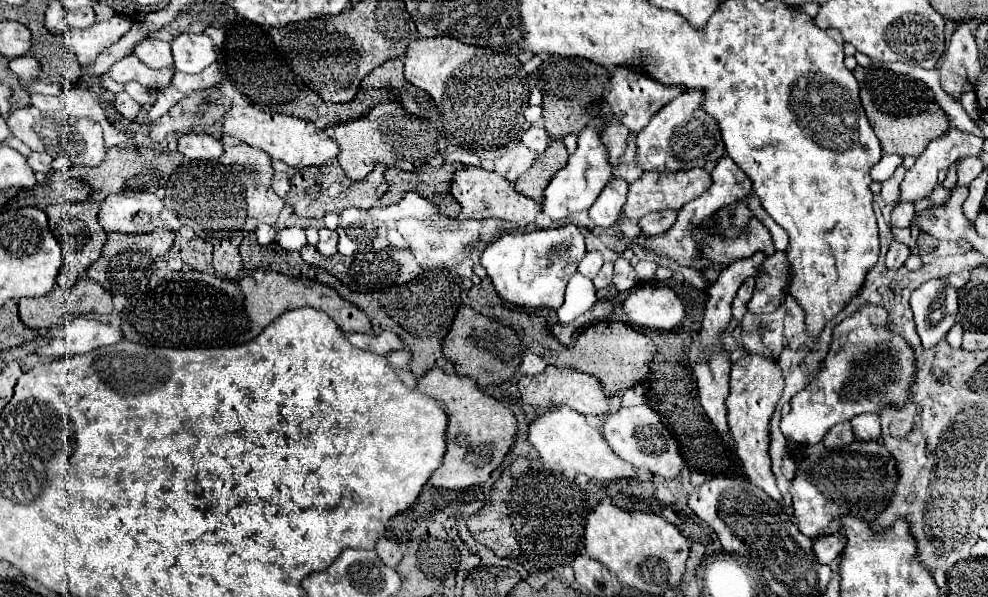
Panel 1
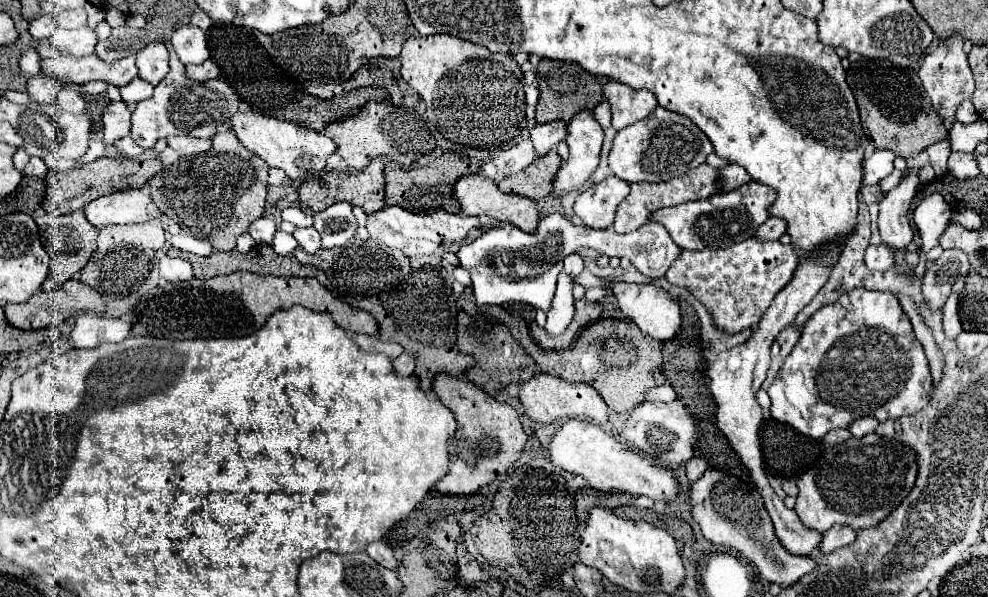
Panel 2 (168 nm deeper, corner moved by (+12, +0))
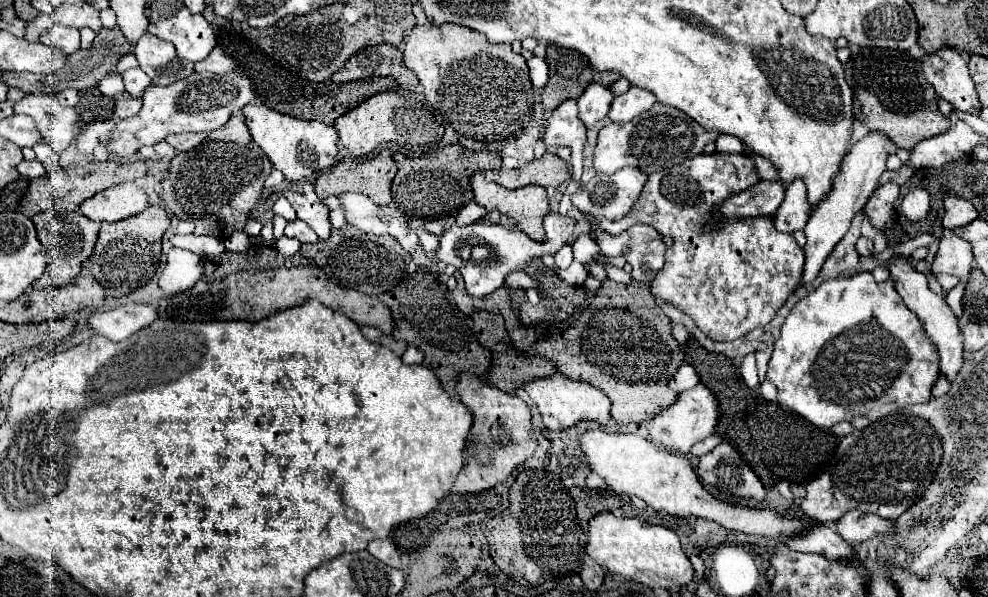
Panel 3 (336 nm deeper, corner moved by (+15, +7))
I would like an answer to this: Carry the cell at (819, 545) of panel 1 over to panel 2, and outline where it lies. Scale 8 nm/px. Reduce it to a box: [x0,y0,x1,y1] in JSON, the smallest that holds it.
[820,524,856,552]

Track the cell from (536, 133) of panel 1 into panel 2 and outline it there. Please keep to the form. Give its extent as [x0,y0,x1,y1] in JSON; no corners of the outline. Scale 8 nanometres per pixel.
[530,120,566,156]

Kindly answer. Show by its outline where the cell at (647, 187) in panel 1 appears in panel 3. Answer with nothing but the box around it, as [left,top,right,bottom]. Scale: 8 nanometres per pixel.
[601,153,805,341]

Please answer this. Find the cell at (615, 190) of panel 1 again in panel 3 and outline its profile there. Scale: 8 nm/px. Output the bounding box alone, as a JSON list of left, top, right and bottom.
[571,167,647,221]

